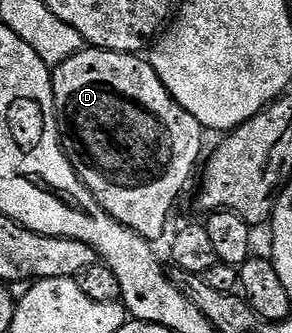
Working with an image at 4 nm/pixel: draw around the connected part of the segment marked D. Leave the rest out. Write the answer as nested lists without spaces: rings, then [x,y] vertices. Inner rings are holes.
[[[81,49],[54,67],[51,83],[55,115],[59,121],[59,137],[79,179],[86,184],[89,192],[93,192],[97,204],[101,204],[101,208],[113,216],[113,220],[145,239],[156,240],[161,237],[179,193],[186,188],[195,165],[197,170],[204,157],[203,125],[173,100],[150,61],[134,53]]]

